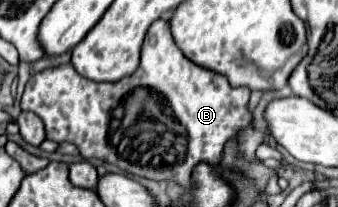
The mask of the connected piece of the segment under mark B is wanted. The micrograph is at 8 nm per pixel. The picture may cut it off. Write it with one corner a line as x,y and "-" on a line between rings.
160,18
152,24
152,28
148,28
148,36
142,44
140,68
132,76
112,84
100,84
84,80
72,64
50,68
28,80
20,106
22,110
30,110
42,118
48,140
72,142
80,150
82,158
100,158
134,176
150,180
176,180
180,186
188,188
192,168
202,160
218,166
222,148
234,134
240,134
244,156
248,160
254,158
254,152
262,142
262,132
254,132
250,128
252,116
248,112
248,98
248,88
232,88
226,76
188,60
176,46
168,20

